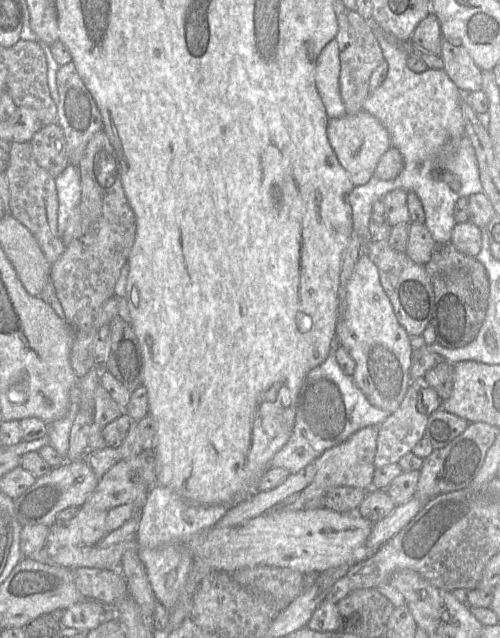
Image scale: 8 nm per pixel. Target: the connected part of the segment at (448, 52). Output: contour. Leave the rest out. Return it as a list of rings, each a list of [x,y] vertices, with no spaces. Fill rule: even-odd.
[[[442,38],[440,56],[444,72],[462,93],[482,90],[482,70],[463,46]]]

